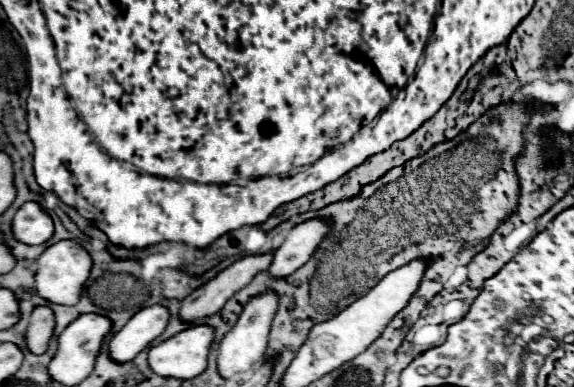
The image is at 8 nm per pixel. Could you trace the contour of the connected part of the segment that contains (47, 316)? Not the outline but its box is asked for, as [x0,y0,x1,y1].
[26,306,52,354]

